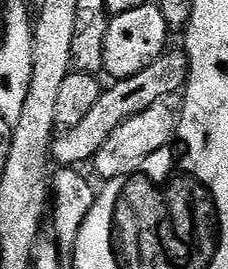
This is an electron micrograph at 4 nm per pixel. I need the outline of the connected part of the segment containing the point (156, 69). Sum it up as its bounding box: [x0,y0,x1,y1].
[51,49,189,167]

